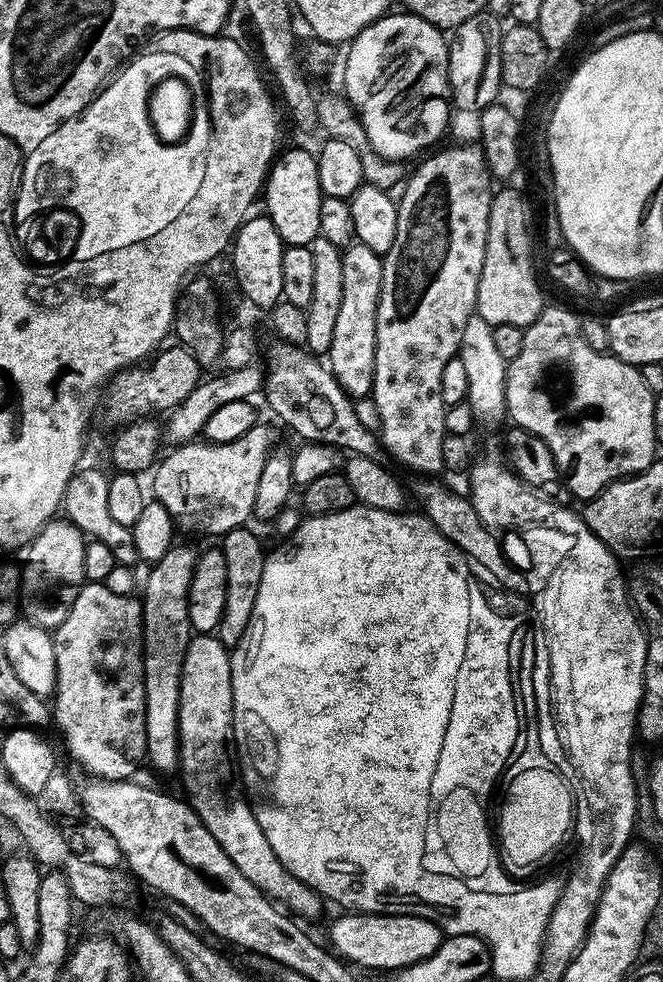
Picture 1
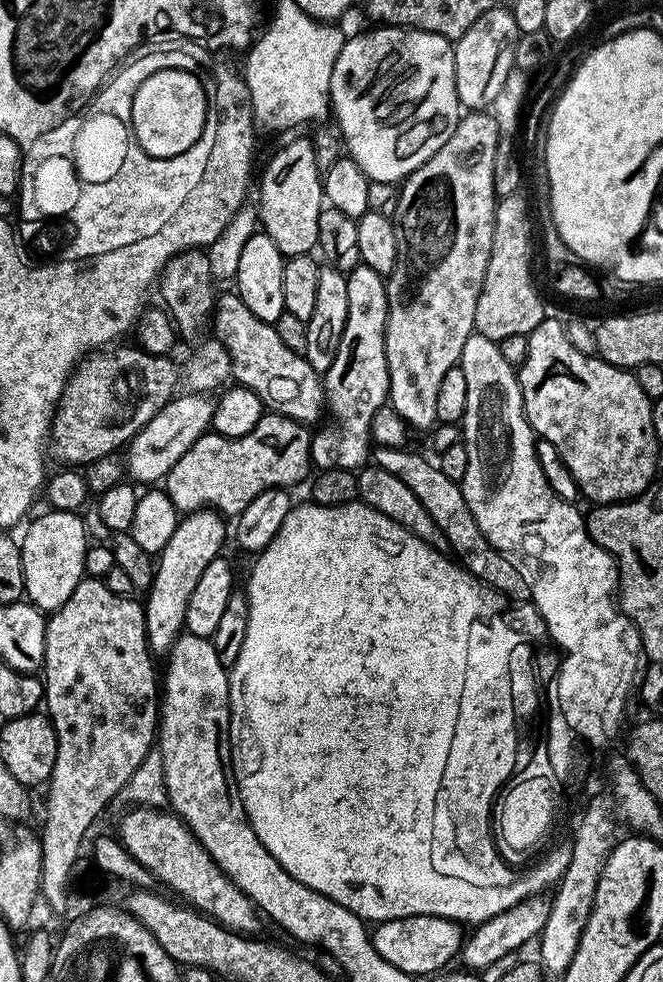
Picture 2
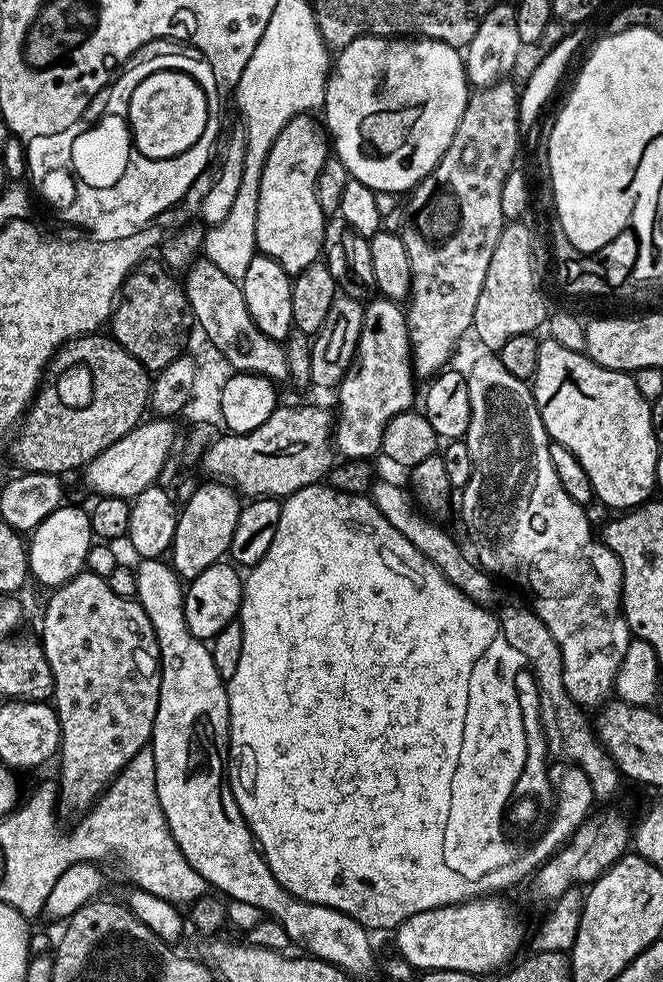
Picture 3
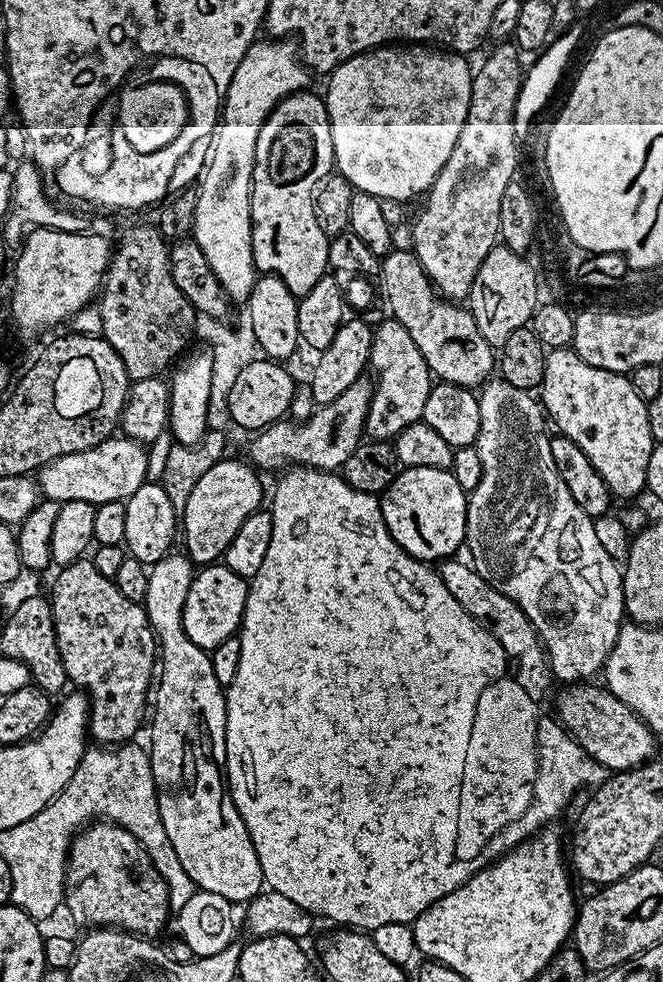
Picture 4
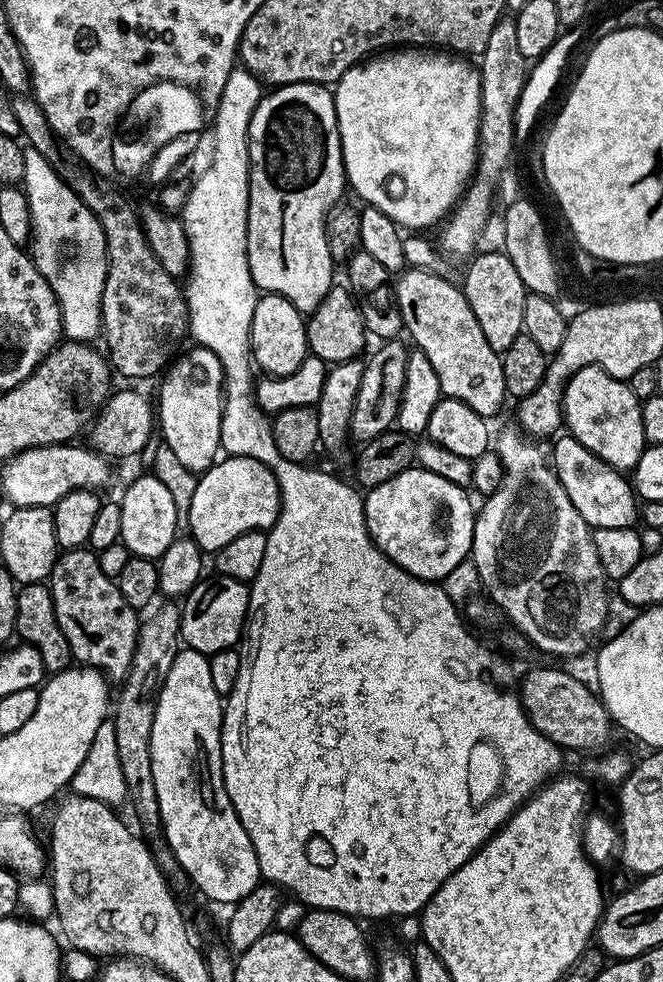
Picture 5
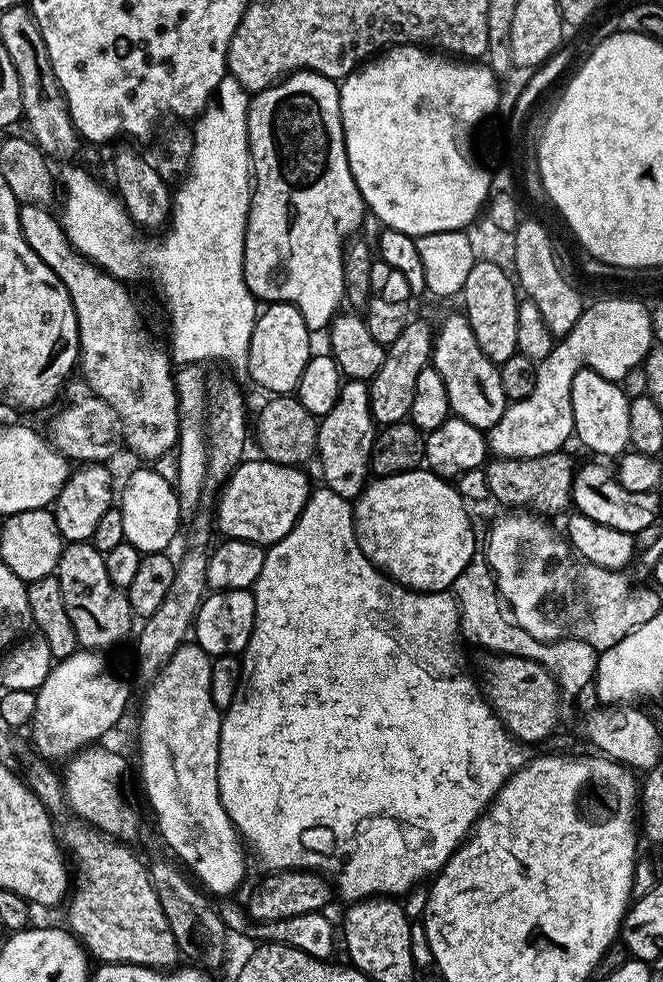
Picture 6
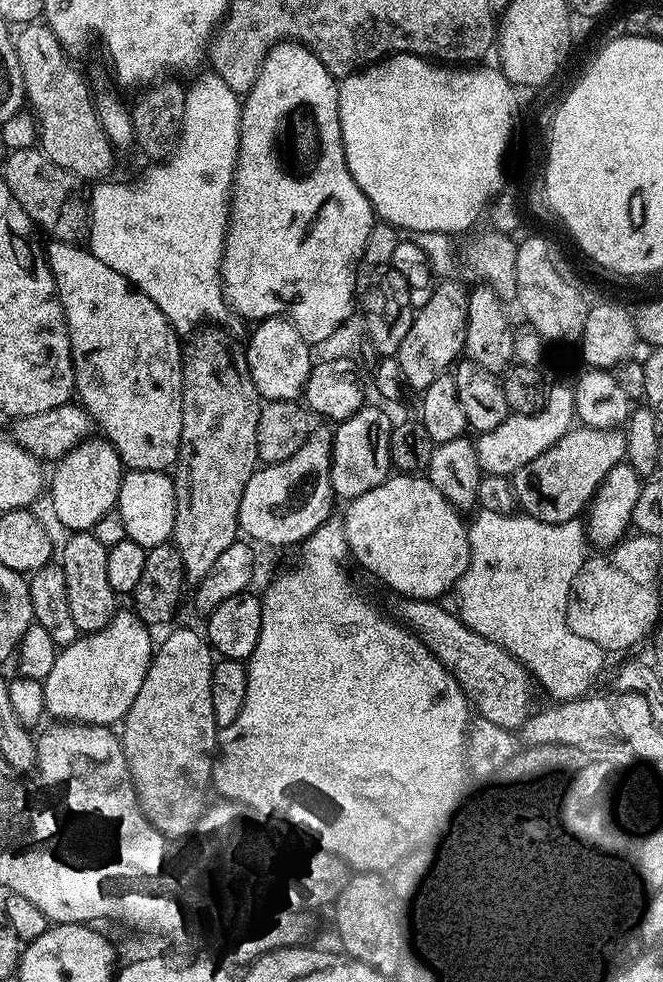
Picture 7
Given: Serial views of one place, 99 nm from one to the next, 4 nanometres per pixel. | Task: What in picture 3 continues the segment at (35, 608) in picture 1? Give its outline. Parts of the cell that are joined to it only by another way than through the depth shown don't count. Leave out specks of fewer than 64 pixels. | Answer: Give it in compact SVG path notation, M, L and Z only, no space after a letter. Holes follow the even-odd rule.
M61 506L53 510L35 529L30 532L28 546L28 571L33 581L45 584L48 590L55 590L70 578L85 571L88 551L94 543L88 512L80 506Z

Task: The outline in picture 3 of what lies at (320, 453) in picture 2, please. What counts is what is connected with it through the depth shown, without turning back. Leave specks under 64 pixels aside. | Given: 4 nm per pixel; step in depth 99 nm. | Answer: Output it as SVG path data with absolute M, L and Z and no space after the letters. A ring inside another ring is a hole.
M375 299L364 304L362 334L356 343L358 363L346 370L334 392L334 448L349 460L371 461L372 455L380 452L386 422L394 414L409 411L413 407L412 399L418 396L418 388L416 392L412 385L412 345L408 343L405 309L394 300Z

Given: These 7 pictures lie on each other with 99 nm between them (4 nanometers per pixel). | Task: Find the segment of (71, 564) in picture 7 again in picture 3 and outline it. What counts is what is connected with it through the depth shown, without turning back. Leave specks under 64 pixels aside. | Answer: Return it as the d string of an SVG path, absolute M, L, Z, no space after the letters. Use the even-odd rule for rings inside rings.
M85 570L49 596L42 643L54 678L52 700L60 717L59 803L80 814L92 808L126 764L150 744L160 697L160 651L144 607L136 600L118 598L105 577Z

